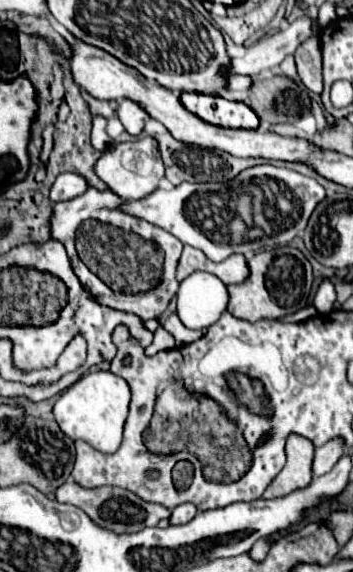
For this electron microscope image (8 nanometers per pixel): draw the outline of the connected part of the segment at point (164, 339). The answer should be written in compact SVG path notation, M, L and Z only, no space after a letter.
M158 327L154 331L154 341L146 347L146 353L148 355L154 355L158 351L164 351L164 349L174 349L176 343L174 343L174 337L164 329L164 327Z

